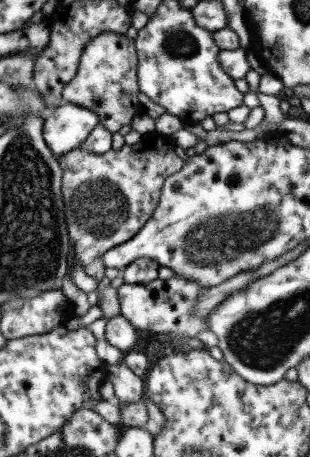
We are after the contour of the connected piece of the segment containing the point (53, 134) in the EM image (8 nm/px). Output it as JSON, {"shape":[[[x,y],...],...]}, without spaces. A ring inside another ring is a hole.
{"shape":[[[63,102],[54,108],[52,115],[43,119],[43,138],[46,145],[55,153],[56,157],[68,153],[70,150],[80,148],[94,127],[100,124],[99,117],[92,109],[80,105]]]}

